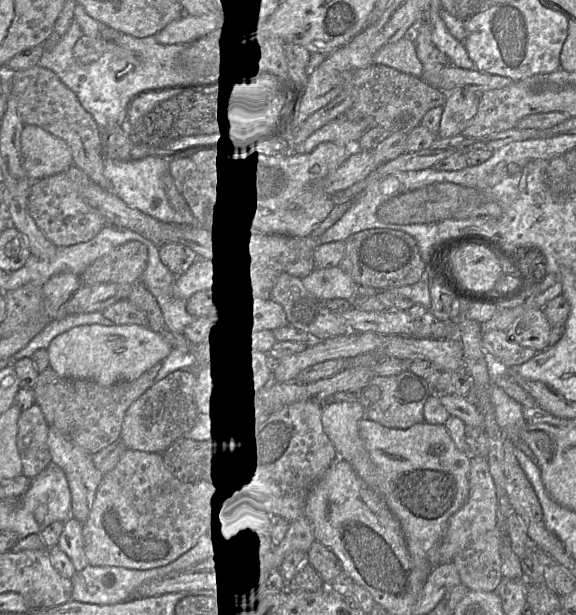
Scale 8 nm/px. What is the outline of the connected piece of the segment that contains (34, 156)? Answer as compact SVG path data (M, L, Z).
M25 125L22 130L21 155L24 170L32 183L74 164L71 150L63 139L34 125Z

